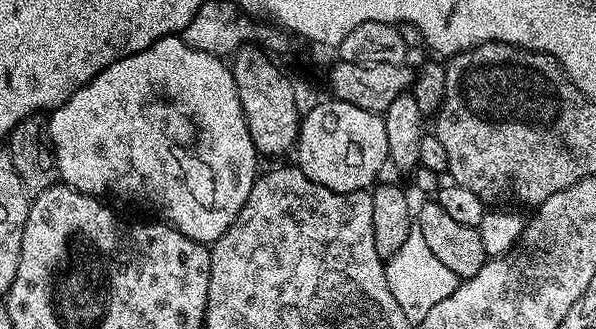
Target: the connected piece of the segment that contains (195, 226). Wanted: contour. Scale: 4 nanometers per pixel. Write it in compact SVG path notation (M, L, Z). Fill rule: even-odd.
M177 35L163 37L147 45L147 49L139 53L115 61L115 65L107 65L107 69L100 71L91 82L83 85L64 105L52 112L47 122L49 139L53 143L53 157L57 160L57 174L64 186L73 187L84 195L108 197L110 200L122 199L123 202L134 203L137 207L150 207L157 214L154 216L160 217L169 226L196 243L212 245L219 237L223 237L223 233L227 233L227 229L243 209L259 174L259 168L257 168L259 152L257 146L251 141L251 133L243 117L243 105L239 105L239 93L235 89L230 64L224 58L193 49Z

